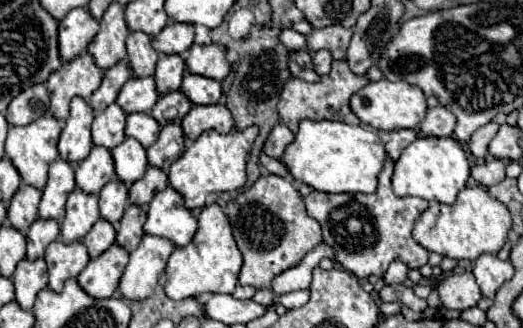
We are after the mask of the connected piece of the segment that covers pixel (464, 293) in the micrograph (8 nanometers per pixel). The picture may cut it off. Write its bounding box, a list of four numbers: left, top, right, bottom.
[437,271,481,311]

